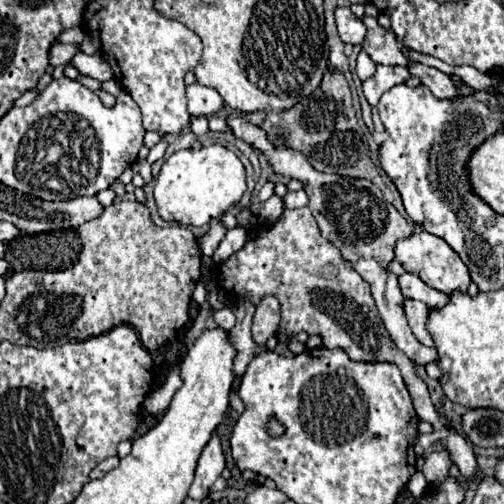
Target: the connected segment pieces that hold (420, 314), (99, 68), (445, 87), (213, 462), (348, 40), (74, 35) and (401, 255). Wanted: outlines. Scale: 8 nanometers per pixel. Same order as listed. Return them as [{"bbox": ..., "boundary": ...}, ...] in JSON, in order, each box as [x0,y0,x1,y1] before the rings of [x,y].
[{"bbox":[403,300,433,346],"boundary":[[[403,300],[403,308],[405,308],[405,316],[407,322],[415,334],[415,338],[425,344],[425,346],[433,346],[433,338],[431,334],[425,330],[425,322],[427,322],[427,306],[421,304],[419,300]]]},{"bbox":[73,48,113,82],"boundary":[[[81,48],[77,50],[77,54],[73,56],[73,66],[85,74],[85,76],[91,76],[99,82],[105,82],[105,80],[111,80],[113,78],[113,70],[111,66],[99,56],[99,54],[91,54],[87,56],[85,52],[81,52]]]},{"bbox":[409,62,457,98],"boundary":[[[415,62],[415,64],[409,64],[409,72],[411,76],[417,76],[421,84],[425,84],[437,98],[455,98],[457,96],[455,84],[449,80],[447,74],[439,72],[437,68]]]},{"bbox":[189,432,225,500],"boundary":[[[217,432],[211,436],[211,440],[207,442],[207,446],[203,448],[199,462],[197,462],[197,470],[195,470],[195,480],[189,488],[189,496],[195,500],[203,500],[211,488],[211,484],[221,476],[225,468],[225,456],[221,450],[221,442]]]},{"bbox":[335,6,367,46],"boundary":[[[347,6],[335,10],[335,22],[337,22],[337,32],[345,44],[355,46],[363,42],[367,28],[359,18],[355,18],[355,14]]]},{"bbox":[53,28,83,44],"boundary":[[[69,28],[69,30],[63,30],[63,32],[53,40],[53,44],[55,44],[55,42],[77,44],[77,42],[81,42],[81,38],[83,38],[83,32],[81,32],[79,28]]]},{"bbox":[395,228,471,292],"boundary":[[[415,228],[413,236],[405,238],[405,240],[397,240],[397,248],[395,248],[395,260],[401,262],[401,266],[411,272],[417,274],[425,284],[429,284],[431,288],[439,290],[439,292],[453,292],[453,290],[467,290],[471,278],[469,278],[469,270],[467,266],[461,262],[461,258],[457,256],[457,252],[439,236],[433,236],[421,228]]]}]

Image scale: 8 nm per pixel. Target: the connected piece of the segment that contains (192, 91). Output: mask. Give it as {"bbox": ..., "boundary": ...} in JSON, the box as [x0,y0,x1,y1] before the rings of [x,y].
{"bbox":[187,84,225,116],"boundary":[[[199,84],[187,88],[187,100],[191,116],[213,116],[223,112],[225,108],[225,102],[217,90]]]}

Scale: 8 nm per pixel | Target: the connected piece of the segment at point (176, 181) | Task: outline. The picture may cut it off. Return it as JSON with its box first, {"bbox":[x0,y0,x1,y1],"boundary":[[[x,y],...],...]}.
{"bbox":[155,144,245,226],"boundary":[[[213,144],[205,146],[201,150],[179,150],[173,156],[169,156],[155,180],[155,204],[157,212],[167,222],[179,222],[185,226],[205,226],[211,218],[219,218],[229,206],[237,204],[245,192],[245,168],[241,160],[235,156],[235,152]]]}

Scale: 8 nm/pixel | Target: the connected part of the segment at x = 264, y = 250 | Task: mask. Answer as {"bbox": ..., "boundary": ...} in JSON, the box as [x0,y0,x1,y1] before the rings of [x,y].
{"bbox":[219,208,477,480],"boundary":[[[283,208],[281,220],[271,226],[257,228],[247,234],[247,242],[241,250],[231,254],[219,266],[221,290],[233,296],[249,296],[257,306],[265,296],[275,296],[281,306],[279,332],[287,336],[295,336],[299,332],[317,334],[323,338],[325,348],[343,348],[351,360],[359,362],[393,362],[399,366],[405,384],[409,386],[409,394],[415,406],[415,412],[421,420],[433,424],[433,432],[427,436],[419,436],[415,444],[415,454],[423,456],[423,452],[435,442],[441,440],[449,450],[451,460],[459,466],[461,476],[471,480],[477,470],[475,454],[469,442],[455,430],[447,428],[447,420],[437,414],[431,404],[427,386],[415,374],[415,364],[393,344],[385,326],[379,318],[375,302],[371,298],[369,284],[353,270],[349,262],[343,260],[341,252],[321,236],[317,222],[311,210],[305,208]]]}

